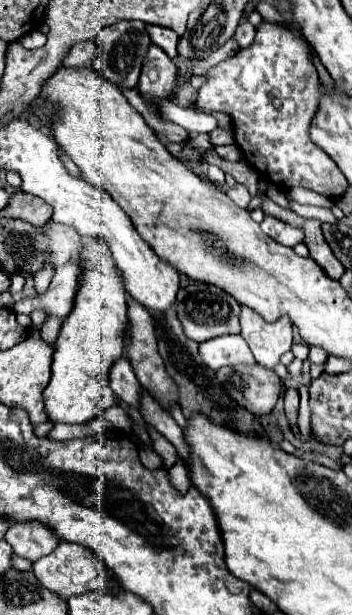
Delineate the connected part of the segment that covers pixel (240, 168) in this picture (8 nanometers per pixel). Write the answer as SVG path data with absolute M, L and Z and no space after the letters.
M220 157L220 161L216 165L220 169L224 169L224 173L230 173L236 179L236 183L244 185L250 191L250 195L260 195L258 193L258 173L248 163L244 163L244 161L226 161L226 159Z

